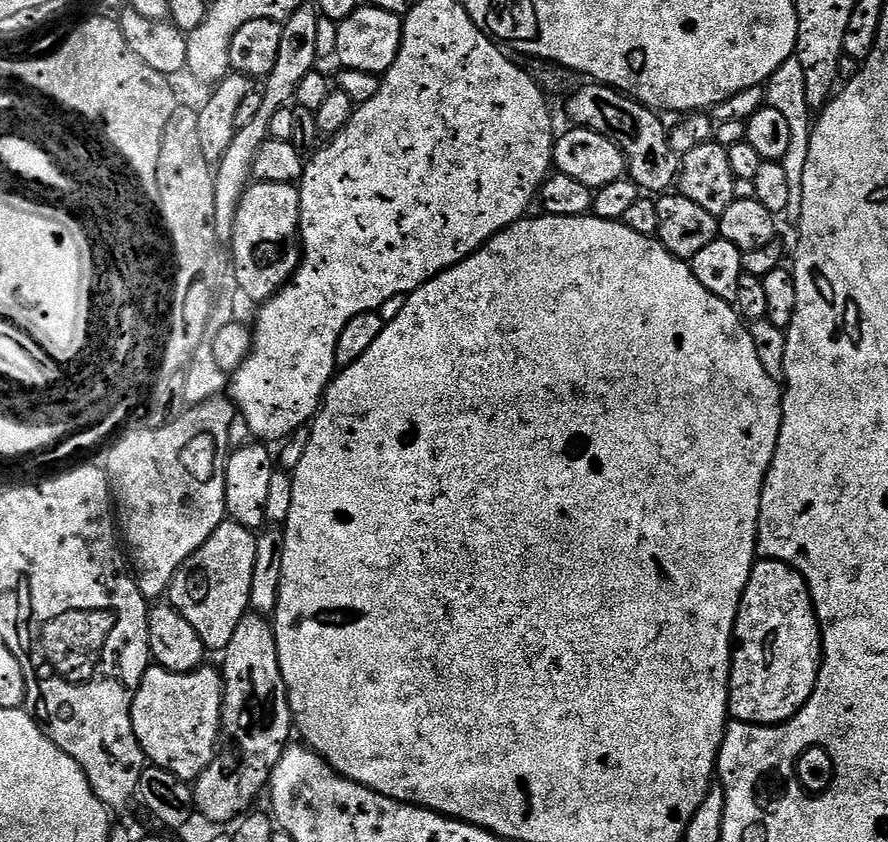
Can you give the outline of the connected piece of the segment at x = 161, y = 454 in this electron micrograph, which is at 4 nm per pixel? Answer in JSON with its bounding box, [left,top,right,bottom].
[104,395,238,602]

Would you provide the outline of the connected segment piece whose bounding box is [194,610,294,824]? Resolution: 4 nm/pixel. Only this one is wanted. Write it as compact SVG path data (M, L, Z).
M249 610L238 622L222 659L222 747L194 782L195 811L212 824L235 821L255 805L256 795L267 789L278 758L282 758L294 736L294 717L278 662L275 627L260 613Z

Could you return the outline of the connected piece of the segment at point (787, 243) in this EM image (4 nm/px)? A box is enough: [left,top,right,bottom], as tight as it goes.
[766,55,814,254]

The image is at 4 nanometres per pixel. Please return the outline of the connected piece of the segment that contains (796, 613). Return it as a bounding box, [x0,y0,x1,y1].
[728,559,822,724]

